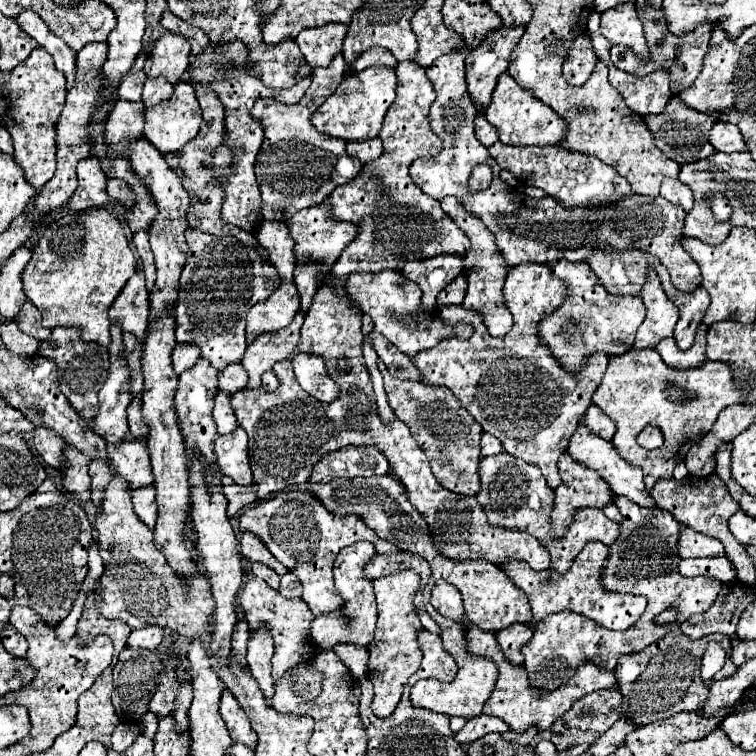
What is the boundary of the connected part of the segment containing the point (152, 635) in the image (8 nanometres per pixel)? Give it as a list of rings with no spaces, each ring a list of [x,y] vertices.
[[[146,626],[140,630],[132,630],[132,634],[126,640],[126,646],[134,650],[154,650],[160,642],[162,642],[162,628]]]

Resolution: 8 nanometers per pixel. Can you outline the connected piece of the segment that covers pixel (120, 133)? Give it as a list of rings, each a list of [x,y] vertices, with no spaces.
[[[118,100],[106,122],[106,142],[114,154],[128,158],[128,146],[132,138],[138,138],[144,130],[144,104]]]

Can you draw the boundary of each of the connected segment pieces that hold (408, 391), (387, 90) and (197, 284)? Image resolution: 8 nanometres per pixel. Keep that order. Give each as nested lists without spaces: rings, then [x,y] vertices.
[[[380,360],[378,368],[384,376],[384,390],[388,394],[388,402],[394,414],[410,428],[414,440],[426,452],[436,480],[450,492],[476,496],[480,490],[478,464],[480,464],[482,426],[474,420],[474,416],[470,416],[466,408],[462,408],[458,398],[444,386],[434,388],[414,380],[396,380],[388,374],[386,366]]]
[[[370,66],[358,74],[346,74],[336,92],[312,114],[312,126],[328,136],[346,142],[362,142],[376,138],[386,110],[394,102],[396,74],[394,66]]]
[[[188,228],[186,242],[190,248],[188,262],[182,270],[182,290],[176,310],[176,342],[196,344],[202,350],[202,358],[210,360],[216,370],[224,370],[230,362],[240,362],[246,350],[246,314],[256,302],[264,302],[282,284],[278,270],[264,258],[260,258],[254,246],[242,244],[238,238],[210,238],[202,230]]]

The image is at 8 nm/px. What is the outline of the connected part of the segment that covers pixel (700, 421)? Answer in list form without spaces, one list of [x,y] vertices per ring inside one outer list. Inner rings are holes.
[[[654,348],[644,350],[628,350],[622,356],[612,356],[606,374],[594,392],[594,406],[598,406],[604,414],[608,414],[610,420],[616,424],[616,434],[612,438],[612,444],[616,452],[632,466],[638,466],[644,470],[644,482],[646,490],[652,490],[652,486],[660,478],[670,478],[676,464],[686,458],[686,452],[702,440],[710,428],[714,426],[718,414],[732,404],[740,404],[746,398],[746,390],[738,388],[730,366],[724,362],[710,362],[706,360],[704,366],[694,370],[674,370],[666,366],[660,358],[660,354]],[[666,386],[676,386],[680,390],[686,390],[694,394],[696,398],[690,402],[670,402],[666,398]],[[646,424],[654,424],[662,428],[664,432],[664,444],[658,450],[646,450],[638,446],[636,436]]]

